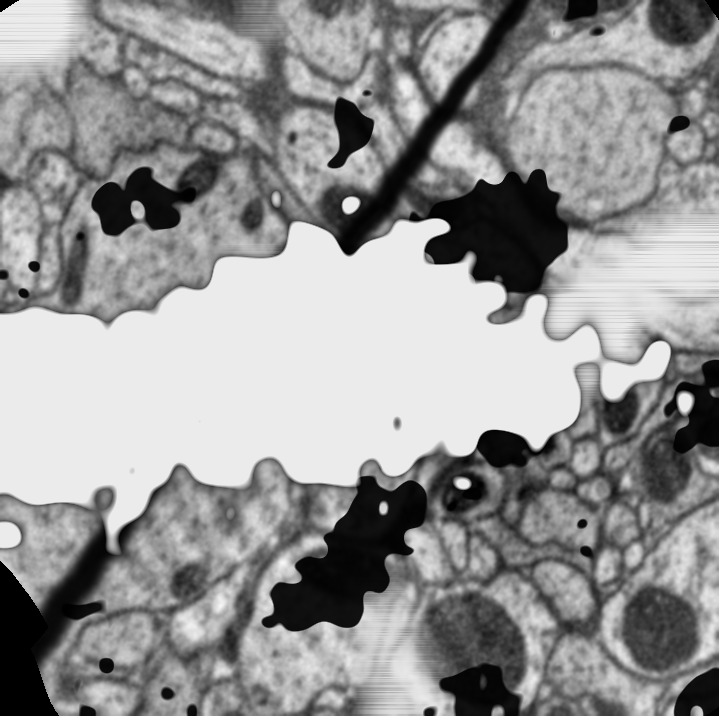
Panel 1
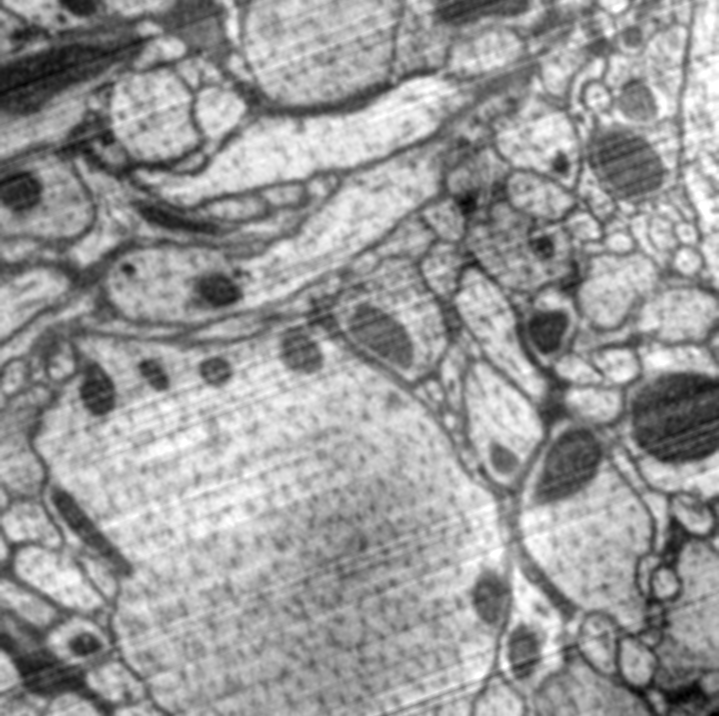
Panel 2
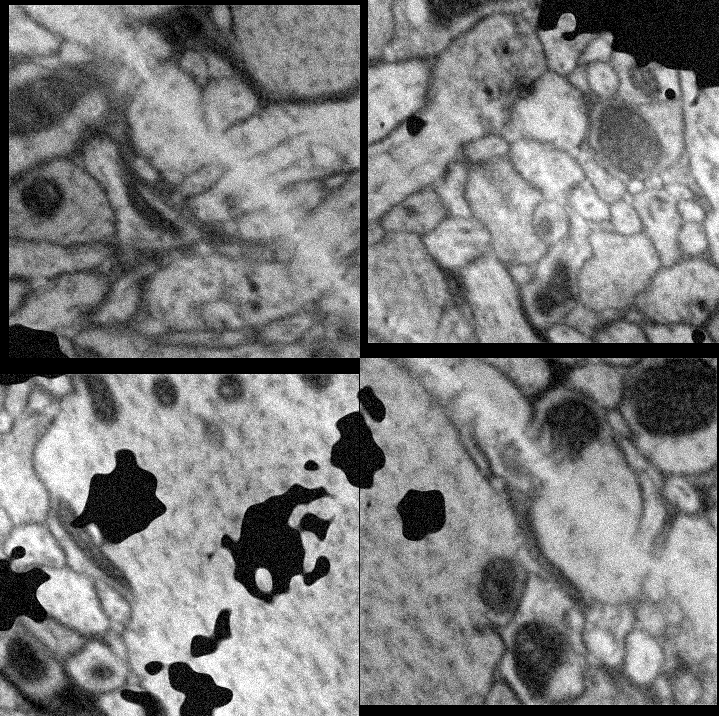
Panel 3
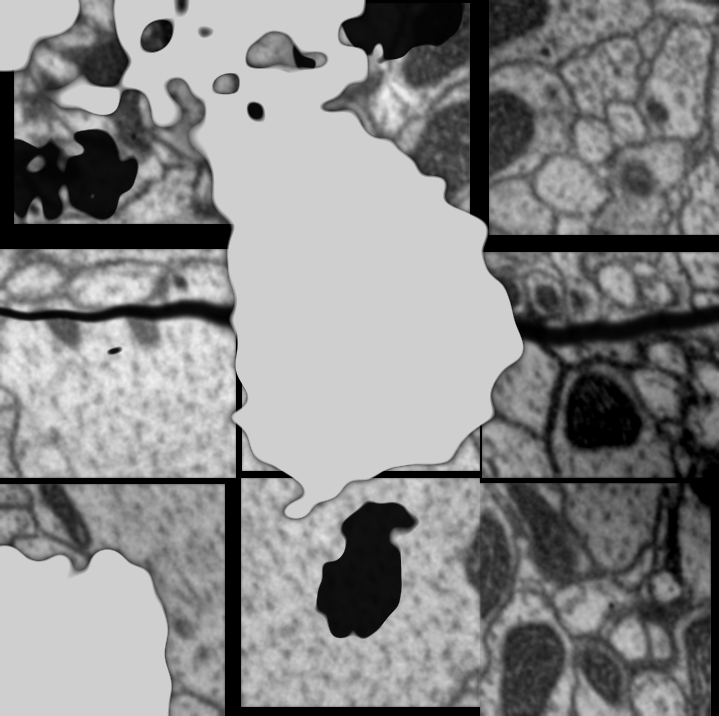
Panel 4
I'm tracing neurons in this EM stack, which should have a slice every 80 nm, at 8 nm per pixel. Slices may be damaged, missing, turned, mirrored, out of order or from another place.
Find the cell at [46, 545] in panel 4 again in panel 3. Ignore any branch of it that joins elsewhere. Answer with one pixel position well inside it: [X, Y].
[62, 594]

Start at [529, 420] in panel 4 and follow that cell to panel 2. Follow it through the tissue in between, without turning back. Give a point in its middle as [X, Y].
[483, 310]

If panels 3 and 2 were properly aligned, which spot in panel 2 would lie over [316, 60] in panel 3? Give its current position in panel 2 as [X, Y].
[316, 64]

